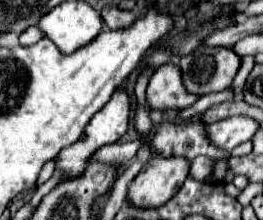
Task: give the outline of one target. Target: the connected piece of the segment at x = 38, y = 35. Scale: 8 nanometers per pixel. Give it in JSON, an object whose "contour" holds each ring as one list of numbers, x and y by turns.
{"contour":[[31,26,20,35,20,45,34,45,42,39,42,31,36,26]]}

